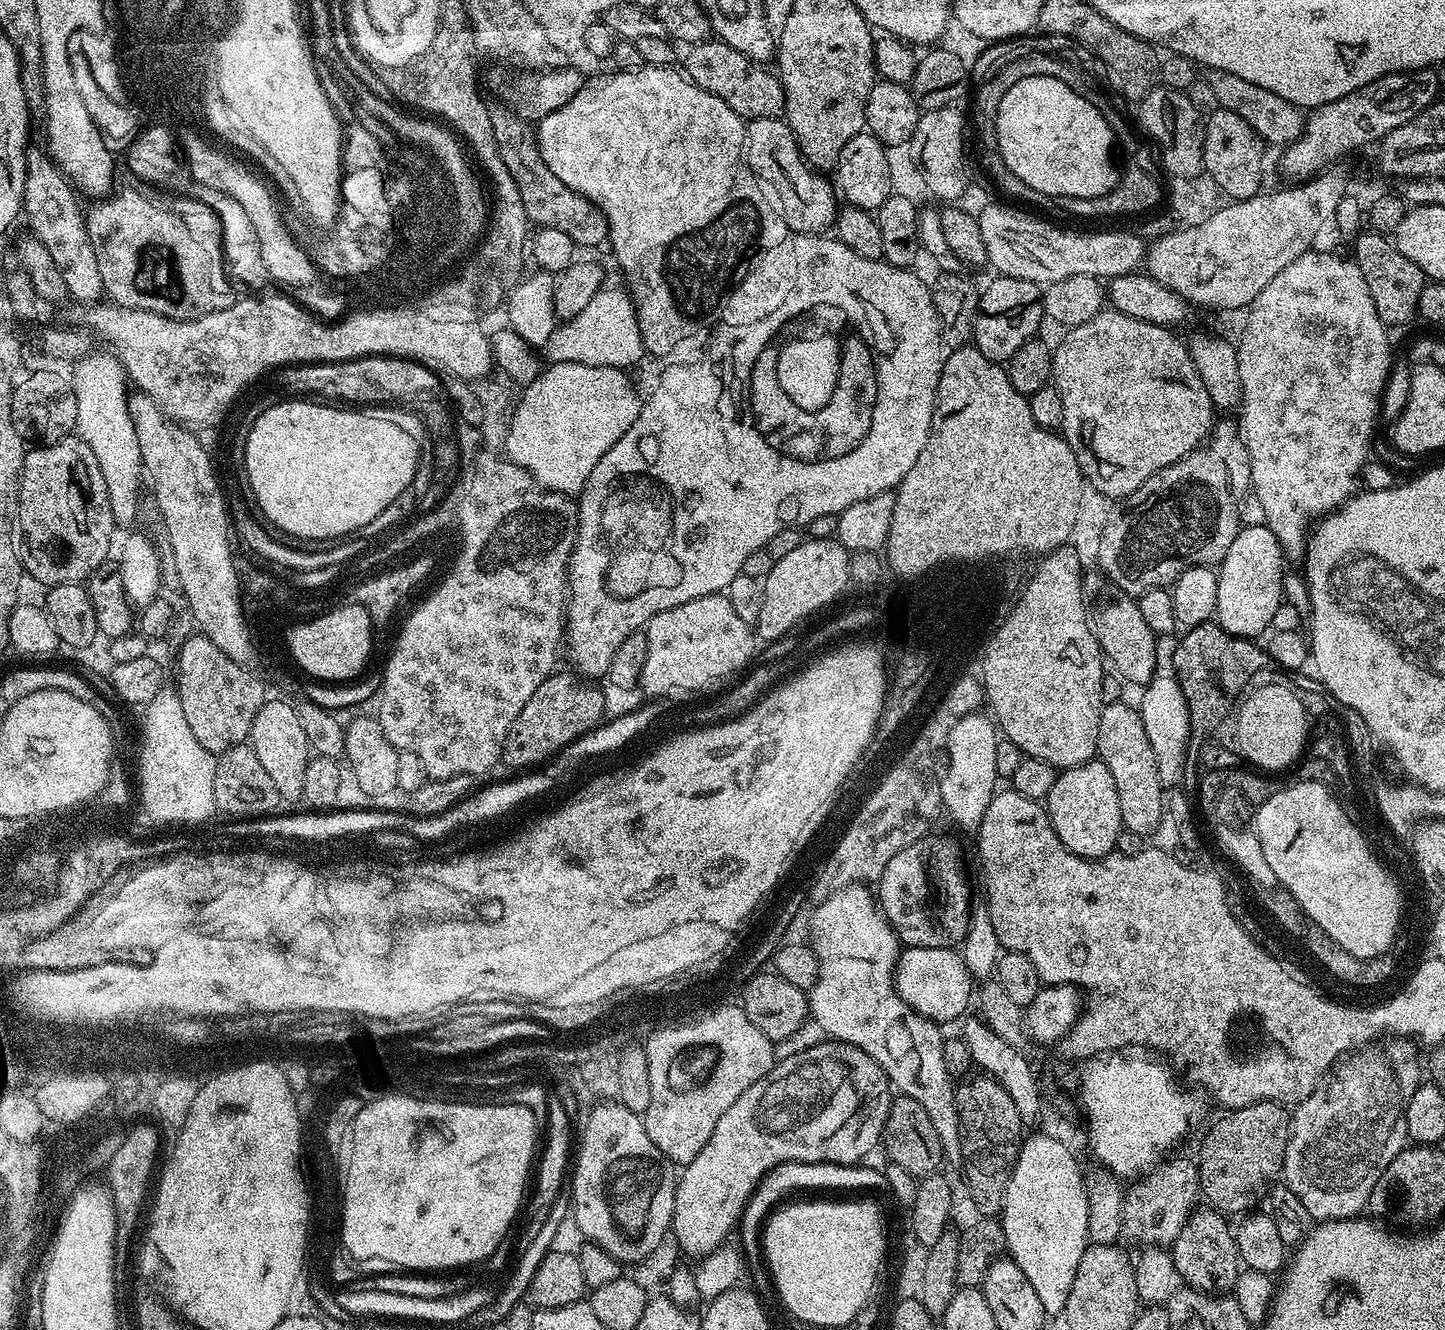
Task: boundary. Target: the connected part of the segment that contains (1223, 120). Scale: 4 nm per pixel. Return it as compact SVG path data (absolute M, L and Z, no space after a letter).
M1219 107L1207 113L1204 125L1204 172L1220 187L1229 201L1249 200L1261 191L1260 175L1264 172L1266 145L1259 134L1238 114Z

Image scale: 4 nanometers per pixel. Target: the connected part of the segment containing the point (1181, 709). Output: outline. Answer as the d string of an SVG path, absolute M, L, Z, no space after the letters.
M1157 674L1149 684L1143 685L1138 703L1138 711L1142 718L1142 726L1146 726L1146 738L1150 738L1150 750L1154 750L1154 762L1158 762L1158 778L1161 784L1172 786L1183 774L1184 759L1190 755L1188 739L1190 730L1190 710L1186 706L1186 694L1182 694L1182 686L1175 675Z

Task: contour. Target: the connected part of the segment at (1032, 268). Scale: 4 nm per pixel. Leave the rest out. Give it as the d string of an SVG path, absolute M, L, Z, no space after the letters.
M990 202L978 217L988 264L996 267L999 275L1047 286L1075 275L1124 276L1127 272L1137 271L1145 259L1145 241L1140 241L1132 232L1067 232L1031 216L1036 215L1031 211L1016 208Z

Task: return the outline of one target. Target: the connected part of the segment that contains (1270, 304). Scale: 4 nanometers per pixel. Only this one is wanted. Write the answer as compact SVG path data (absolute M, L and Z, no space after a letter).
M1304 252L1294 262L1290 262L1284 270L1275 274L1270 286L1254 298L1247 309L1248 317L1244 320L1244 329L1240 332L1240 342L1235 345L1237 364L1241 379L1241 400L1238 408L1238 427L1244 437L1244 445L1250 458L1252 471L1251 491L1256 492L1256 500L1264 511L1263 523L1278 538L1285 557L1303 557L1310 539L1310 529L1314 522L1335 512L1341 504L1345 504L1357 495L1362 484L1362 473L1370 459L1368 447L1372 444L1372 431L1376 428L1376 415L1380 412L1380 395L1384 392L1384 383L1388 380L1388 367L1392 364L1392 352L1388 349L1389 329L1378 318L1378 310L1374 310L1374 298L1370 298L1370 290L1366 286L1366 278L1362 278L1362 270L1356 265L1355 259L1343 260L1332 252Z

